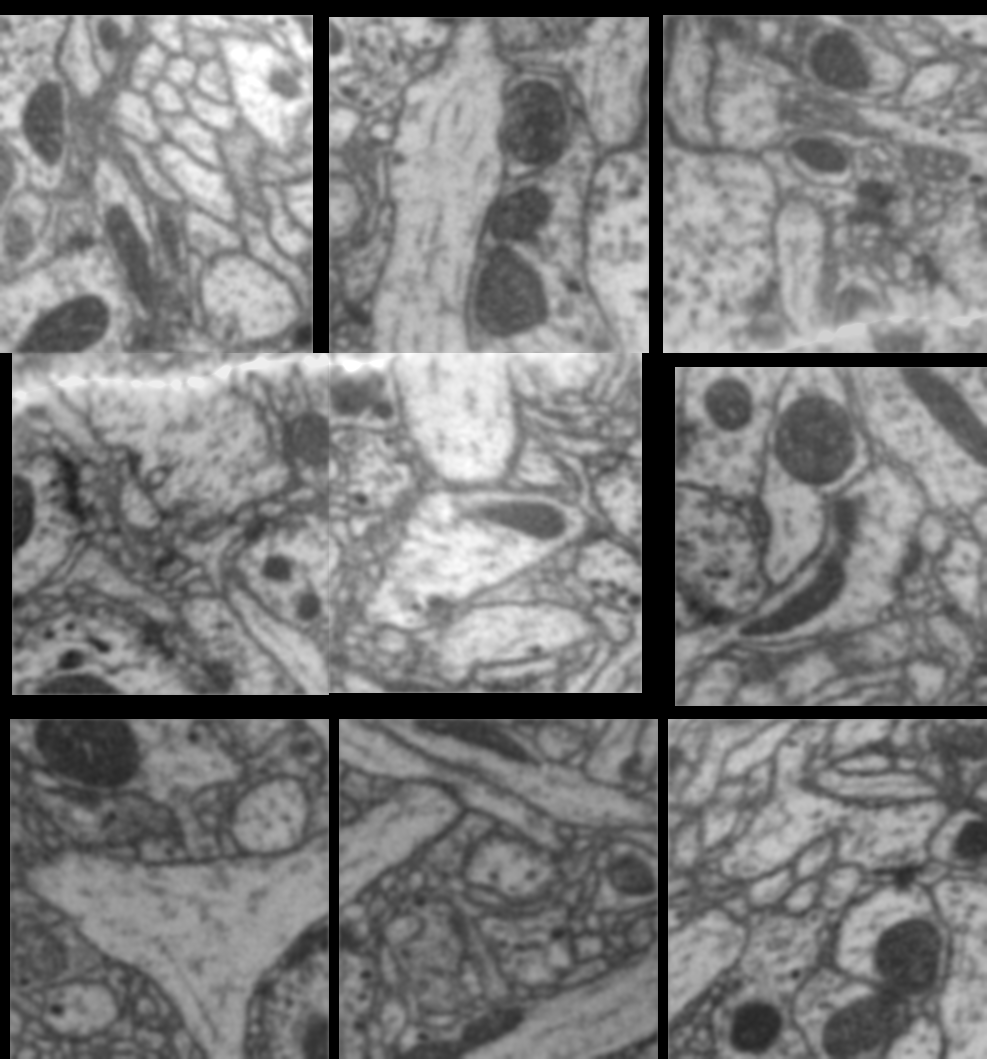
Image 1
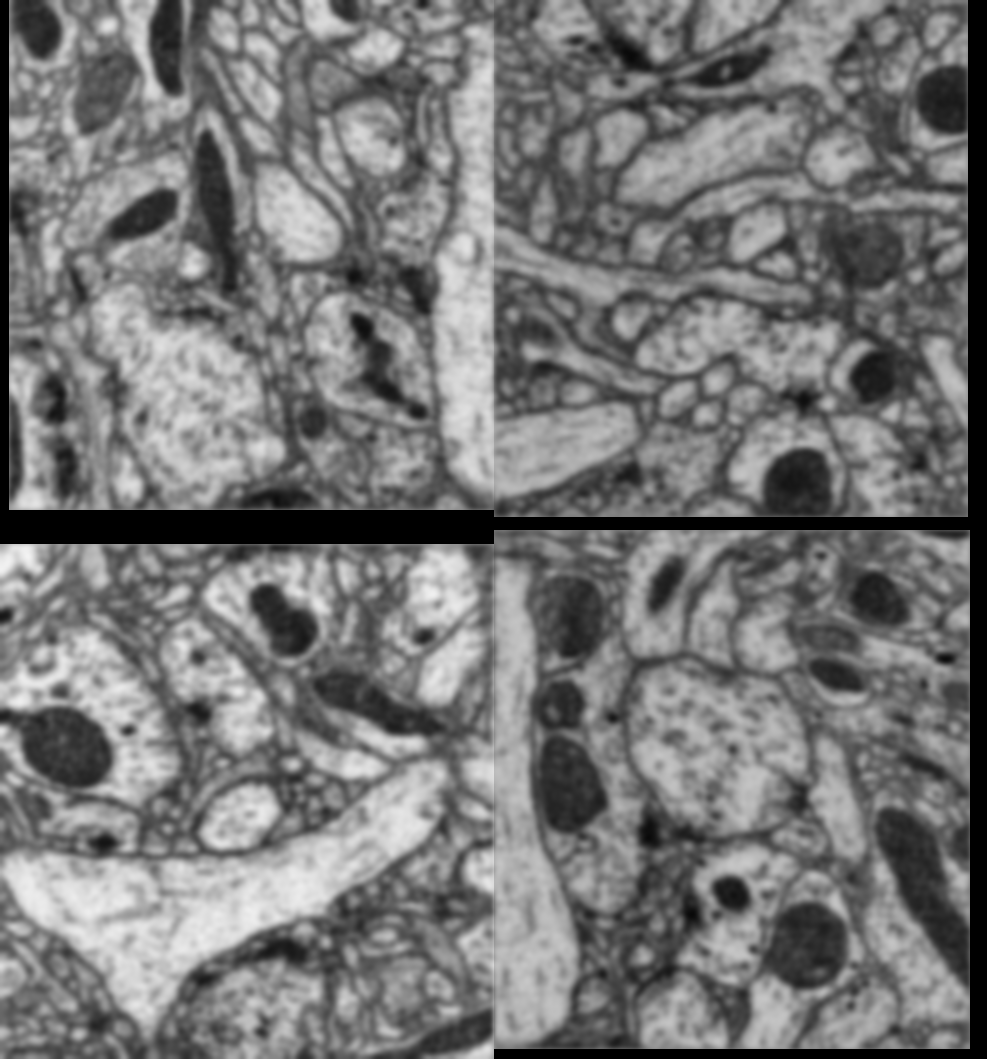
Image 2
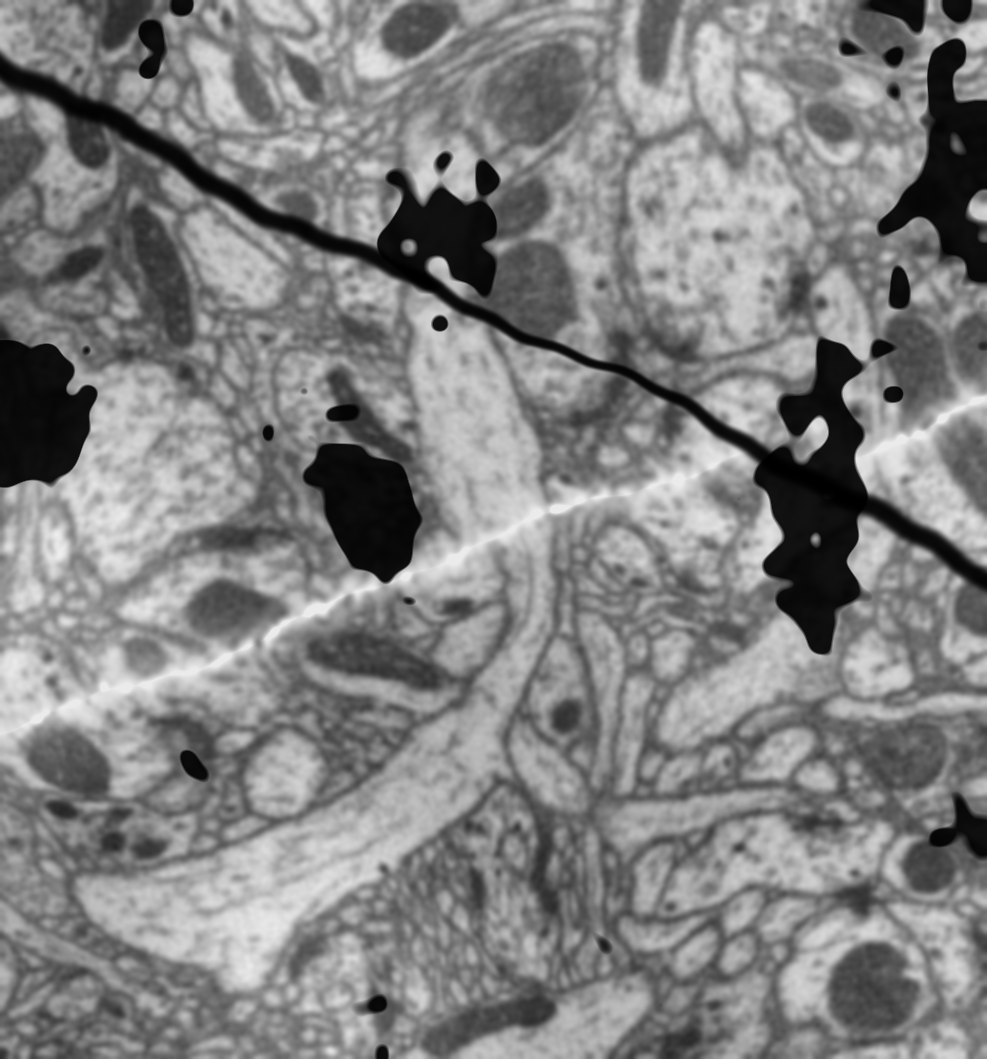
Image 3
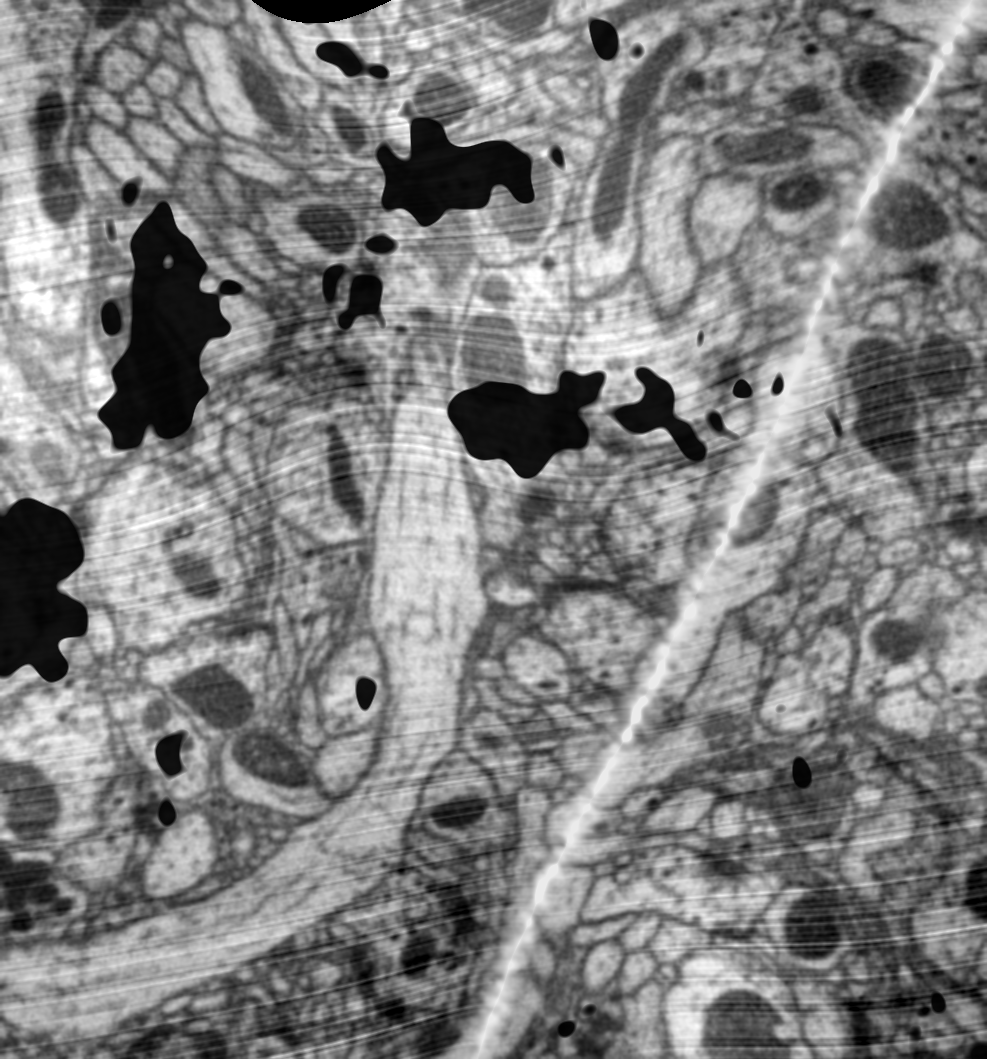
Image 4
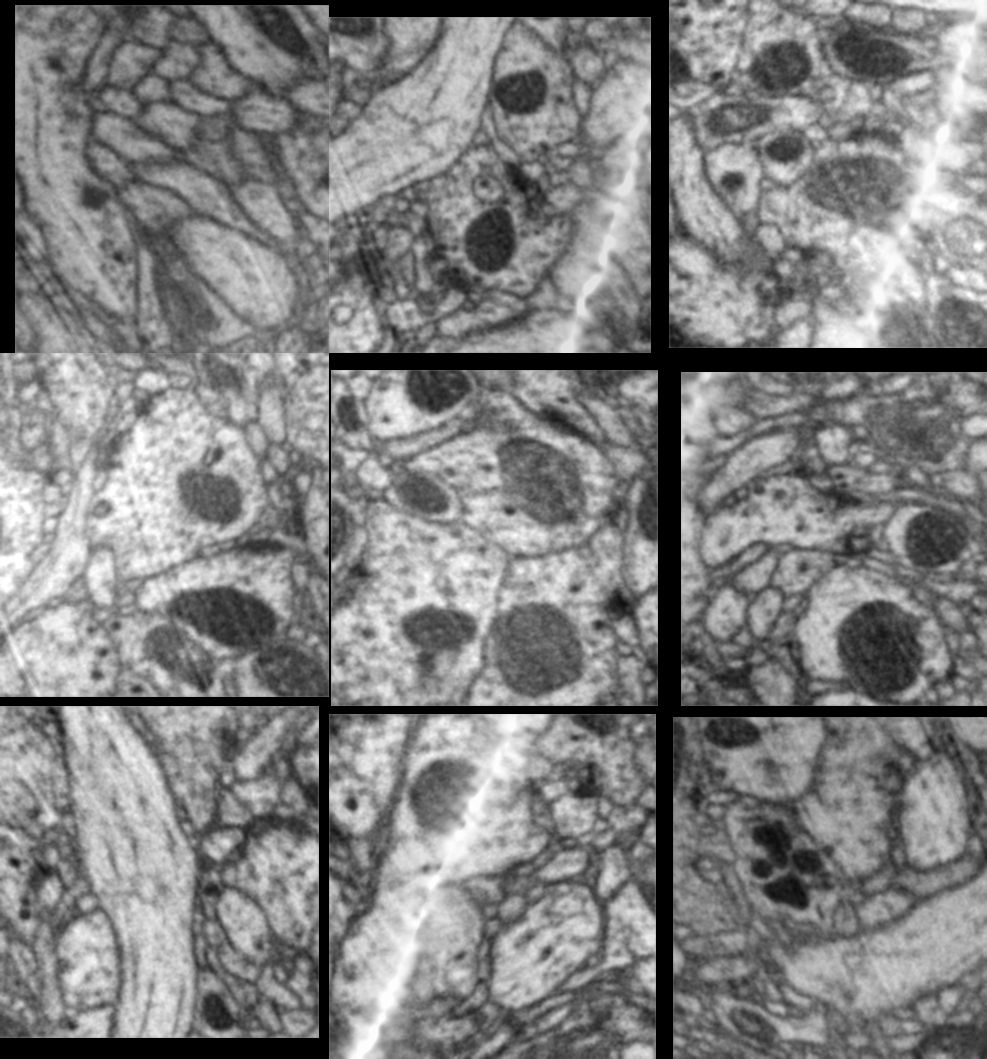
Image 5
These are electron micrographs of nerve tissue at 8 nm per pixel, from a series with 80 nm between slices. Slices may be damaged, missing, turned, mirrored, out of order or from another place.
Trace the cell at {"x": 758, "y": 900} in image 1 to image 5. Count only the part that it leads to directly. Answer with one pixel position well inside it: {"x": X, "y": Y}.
{"x": 726, "y": 615}

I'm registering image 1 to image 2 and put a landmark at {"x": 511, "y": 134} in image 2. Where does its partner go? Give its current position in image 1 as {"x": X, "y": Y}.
{"x": 578, "y": 670}

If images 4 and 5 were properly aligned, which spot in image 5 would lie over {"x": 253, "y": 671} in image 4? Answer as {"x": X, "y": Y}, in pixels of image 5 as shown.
{"x": 275, "y": 585}

